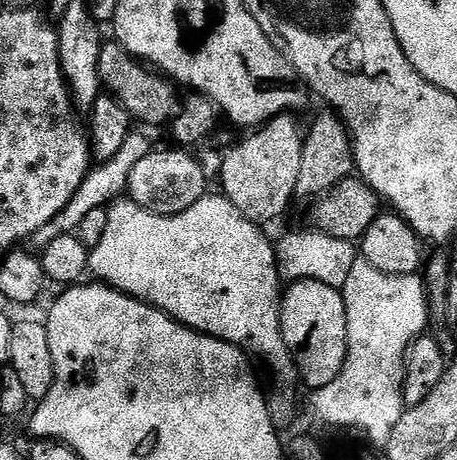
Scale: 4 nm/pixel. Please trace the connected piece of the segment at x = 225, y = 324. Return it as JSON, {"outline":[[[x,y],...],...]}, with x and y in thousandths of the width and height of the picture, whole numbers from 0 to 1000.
{"outline":[[[453,420],[418,454],[381,467],[341,467],[280,428],[265,428],[236,446],[234,500],[217,533],[195,548],[195,589],[206,609],[228,622],[284,641],[289,650],[346,667],[403,711],[416,711],[446,728],[486,737],[510,754],[534,763],[556,783],[573,780],[589,796],[597,822],[597,852],[586,852],[589,896],[597,926],[608,933],[632,928],[650,911],[650,839],[663,826],[632,772],[628,750],[619,750],[615,722],[615,654],[619,609],[606,589],[606,561],[597,548],[600,530],[578,511],[573,496],[554,485],[490,422]]]}

